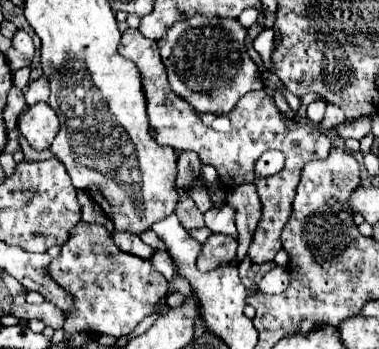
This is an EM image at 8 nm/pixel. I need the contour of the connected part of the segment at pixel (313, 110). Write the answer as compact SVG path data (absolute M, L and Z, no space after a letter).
M314 101L308 105L308 119L312 123L320 123L324 117L324 103L322 101Z

